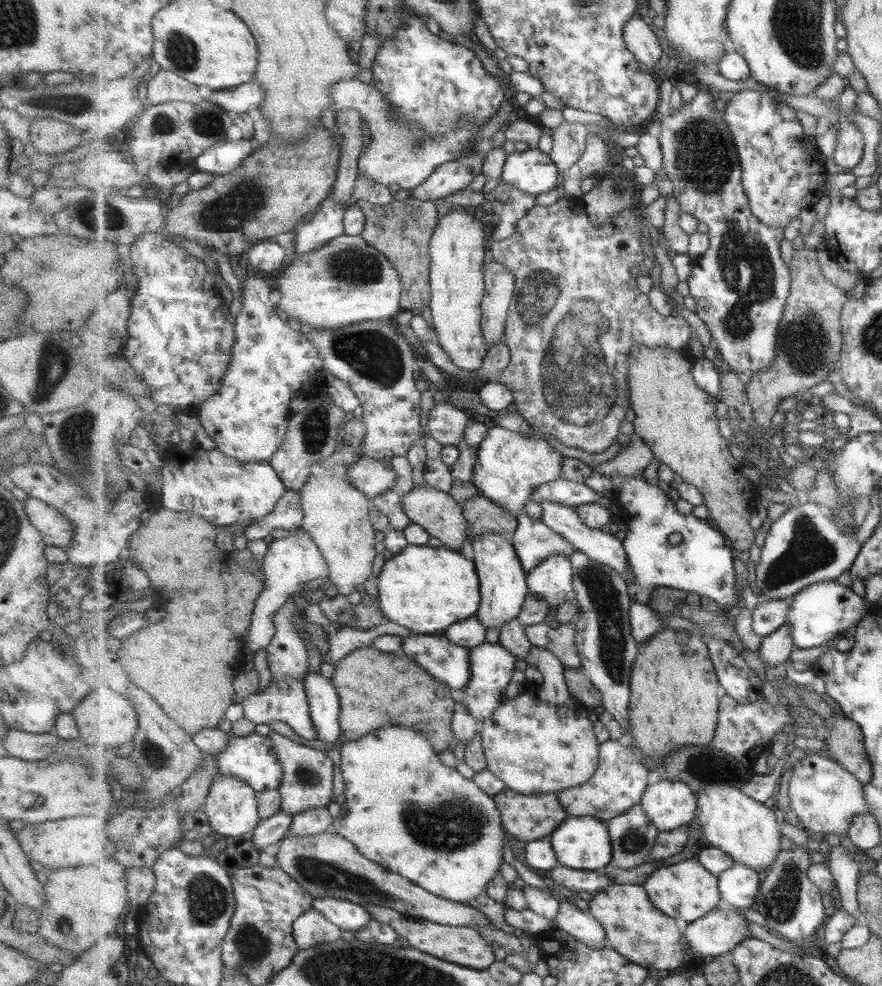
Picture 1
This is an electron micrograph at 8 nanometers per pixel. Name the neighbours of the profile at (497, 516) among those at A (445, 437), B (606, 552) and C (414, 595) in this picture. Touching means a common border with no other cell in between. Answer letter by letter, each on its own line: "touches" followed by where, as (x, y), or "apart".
A: apart
B: apart
C: touches (466, 557)

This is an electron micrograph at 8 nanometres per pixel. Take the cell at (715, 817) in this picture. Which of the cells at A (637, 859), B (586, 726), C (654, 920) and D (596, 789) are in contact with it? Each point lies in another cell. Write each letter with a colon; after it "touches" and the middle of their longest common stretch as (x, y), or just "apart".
A: apart
B: apart
C: apart
D: apart

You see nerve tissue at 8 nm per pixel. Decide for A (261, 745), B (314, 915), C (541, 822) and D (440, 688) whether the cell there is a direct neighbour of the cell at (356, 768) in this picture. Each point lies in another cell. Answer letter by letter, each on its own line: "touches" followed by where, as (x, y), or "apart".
A: apart
B: apart
C: touches (501, 819)
D: touches (385, 727)

